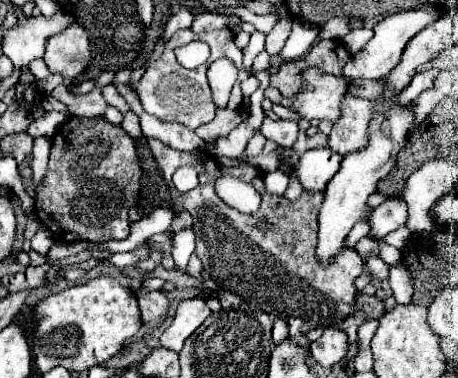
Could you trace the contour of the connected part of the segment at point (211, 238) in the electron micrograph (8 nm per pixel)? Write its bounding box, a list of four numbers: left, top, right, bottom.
[148,139,364,335]

